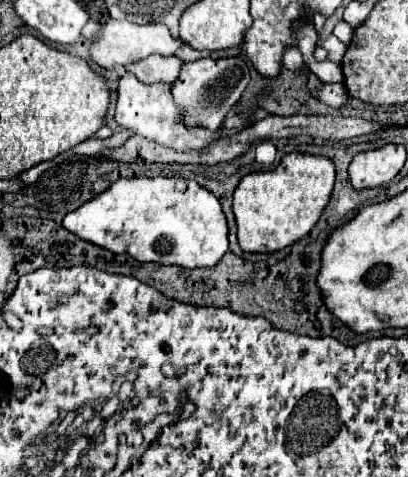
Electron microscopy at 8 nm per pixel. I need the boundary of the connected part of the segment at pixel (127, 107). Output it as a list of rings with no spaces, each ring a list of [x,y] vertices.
[[[123,72],[121,74],[121,80],[119,80],[119,98],[117,98],[117,114],[115,114],[115,120],[119,126],[131,130],[131,132],[137,132],[141,134],[143,138],[147,140],[153,140],[157,144],[163,144],[163,146],[169,146],[177,152],[183,152],[183,150],[201,150],[205,148],[207,144],[215,142],[215,140],[221,140],[221,138],[231,138],[233,134],[239,134],[241,130],[245,130],[243,122],[251,116],[251,112],[245,112],[243,116],[237,114],[237,106],[229,112],[229,116],[223,120],[221,128],[223,128],[223,134],[219,134],[219,130],[211,132],[211,130],[205,130],[205,128],[193,128],[193,130],[187,130],[183,126],[183,122],[177,120],[177,108],[173,104],[173,98],[171,98],[171,84],[165,84],[165,82],[157,82],[153,86],[147,86],[143,82],[139,82],[133,74],[129,72]]]

